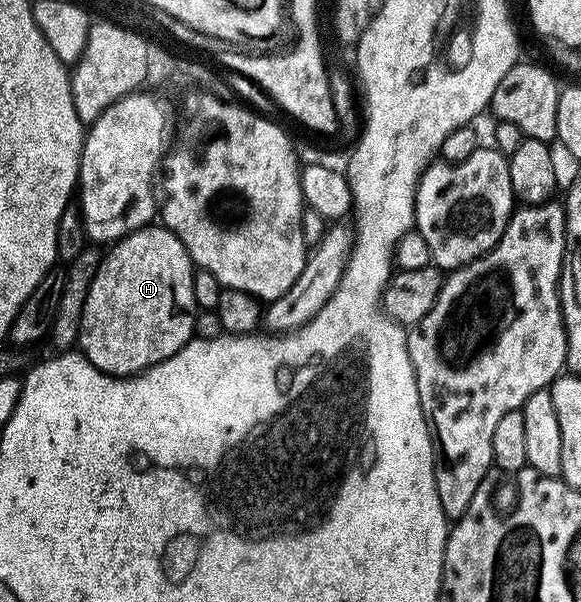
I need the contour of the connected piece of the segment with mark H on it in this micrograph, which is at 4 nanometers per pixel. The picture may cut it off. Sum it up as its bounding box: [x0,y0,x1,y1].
[77,225,196,375]

